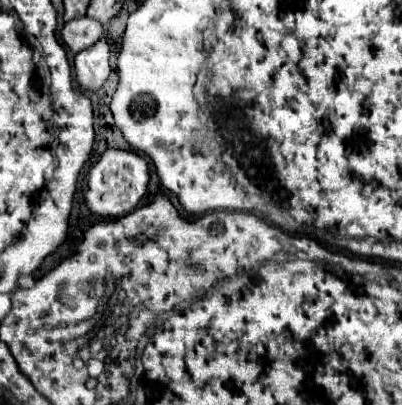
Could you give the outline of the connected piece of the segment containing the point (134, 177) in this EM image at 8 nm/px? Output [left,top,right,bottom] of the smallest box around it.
[85,148,149,218]

